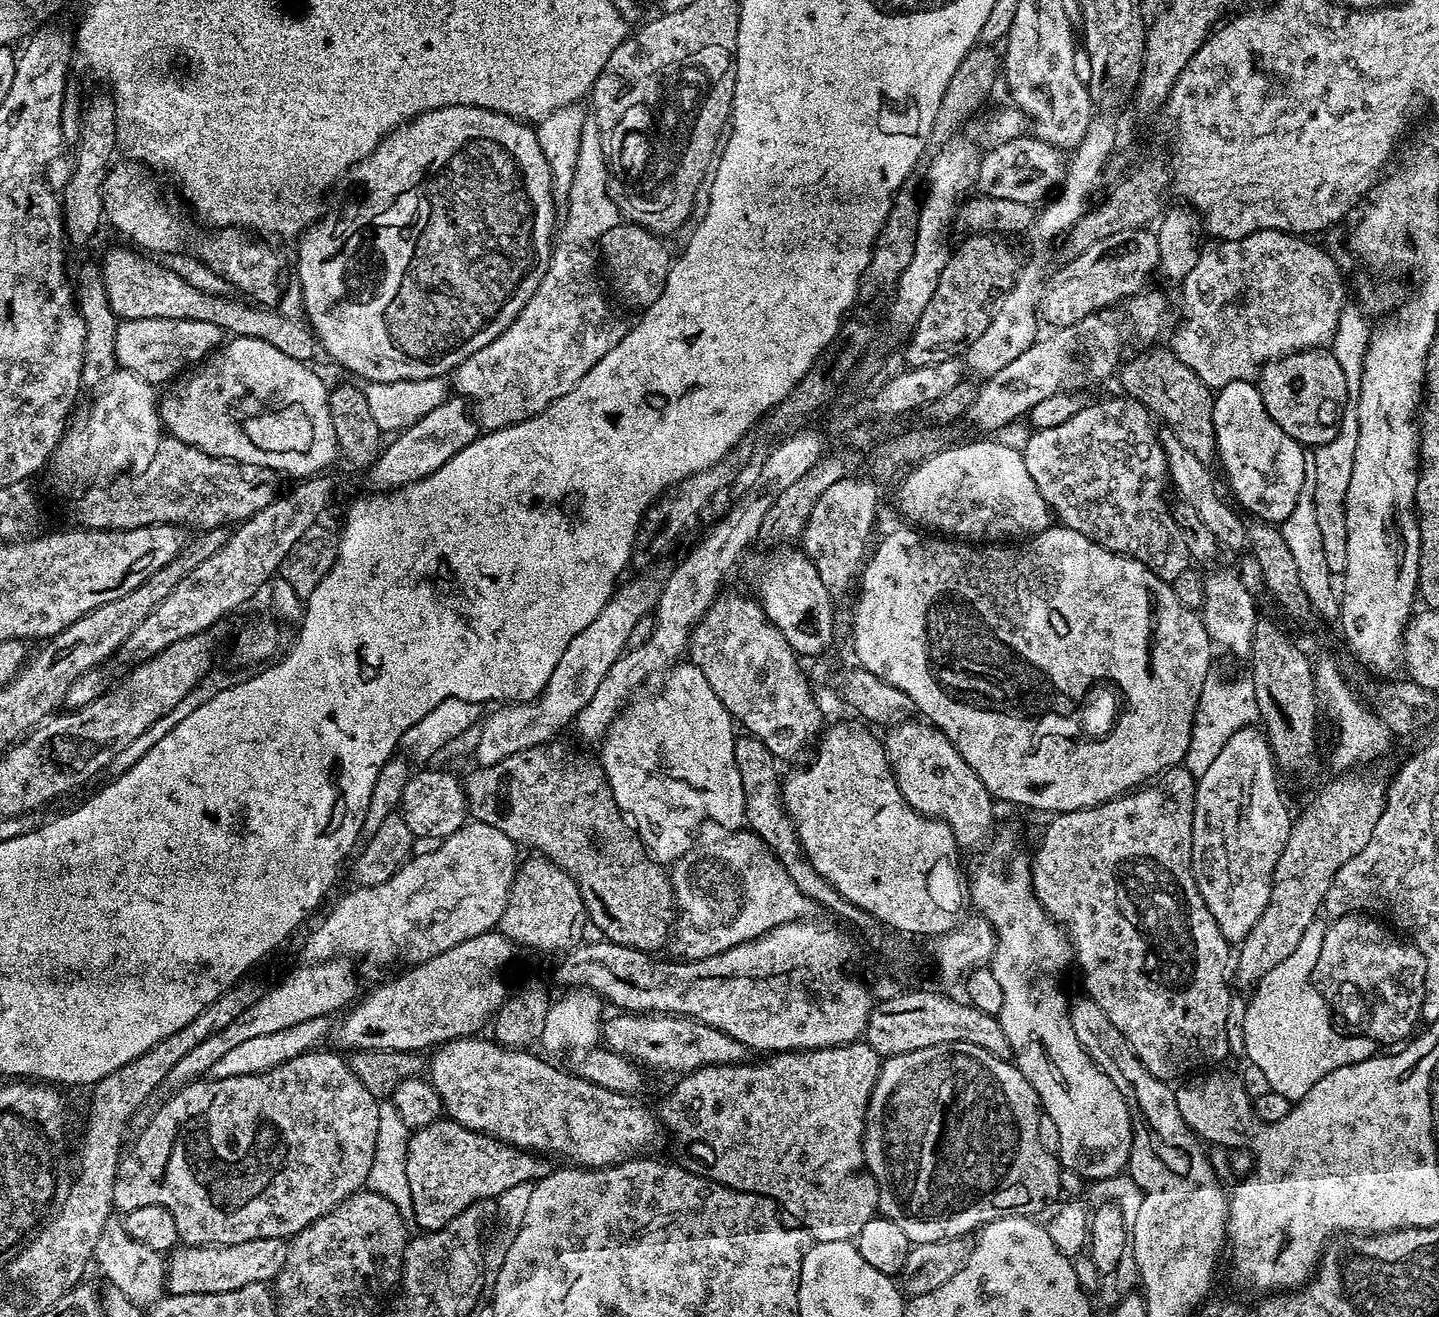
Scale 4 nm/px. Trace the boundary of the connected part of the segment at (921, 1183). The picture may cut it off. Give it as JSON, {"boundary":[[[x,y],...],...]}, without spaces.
{"boundary":[[[950,1041],[887,1057],[880,1065],[880,1073],[864,1115],[864,1165],[876,1183],[879,1215],[898,1222],[908,1241],[915,1245],[967,1237],[975,1233],[985,1222],[993,1219],[994,1214],[1036,1214],[1047,1200],[1061,1195],[1059,1174],[1062,1165],[1053,1153],[1051,1156],[1044,1149],[1044,1144],[1040,1141],[1040,1120],[1042,1124],[1040,1099],[1037,1098],[1030,1082],[1026,1082],[1024,1075],[1016,1069],[1015,1063],[996,1057],[982,1046],[972,1045],[968,1041]]]}

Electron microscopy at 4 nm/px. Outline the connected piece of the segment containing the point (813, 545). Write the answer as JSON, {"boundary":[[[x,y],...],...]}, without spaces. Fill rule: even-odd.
{"boundary":[[[847,476],[830,486],[811,510],[800,540],[802,550],[814,562],[822,584],[834,598],[844,595],[851,587],[853,589],[863,571],[868,552],[866,542],[876,518],[877,506],[877,486],[868,480]]]}

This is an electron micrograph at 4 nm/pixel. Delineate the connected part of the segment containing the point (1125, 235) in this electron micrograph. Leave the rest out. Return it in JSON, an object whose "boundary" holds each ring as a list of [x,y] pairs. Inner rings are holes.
{"boundary":[[[1147,227],[1122,230],[1094,242],[1094,246],[1064,263],[1068,264],[1060,264],[1048,277],[1038,309],[1039,319],[1045,325],[1053,324],[1056,330],[1079,326],[1092,318],[1099,308],[1108,308],[1119,300],[1127,301],[1145,291],[1148,275],[1160,267],[1158,238],[1156,232]]]}

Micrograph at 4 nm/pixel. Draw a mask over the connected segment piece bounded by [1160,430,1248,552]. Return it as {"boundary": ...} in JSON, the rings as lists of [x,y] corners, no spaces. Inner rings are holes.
{"boundary":[[[1161,431],[1160,444],[1164,447],[1164,453],[1168,455],[1170,484],[1173,489],[1176,487],[1180,491],[1177,492],[1179,499],[1190,502],[1192,509],[1198,513],[1198,518],[1202,518],[1202,522],[1210,530],[1214,530],[1214,536],[1221,549],[1228,551],[1229,548],[1232,552],[1245,551],[1248,548],[1247,525],[1243,519],[1240,521],[1241,513],[1231,503],[1229,503],[1230,505],[1224,504],[1219,490],[1216,489],[1215,478],[1208,473],[1211,472],[1209,465],[1203,464],[1198,458],[1194,458],[1194,454],[1190,454],[1190,450],[1186,450],[1186,446],[1182,446],[1182,442],[1173,432]]]}

